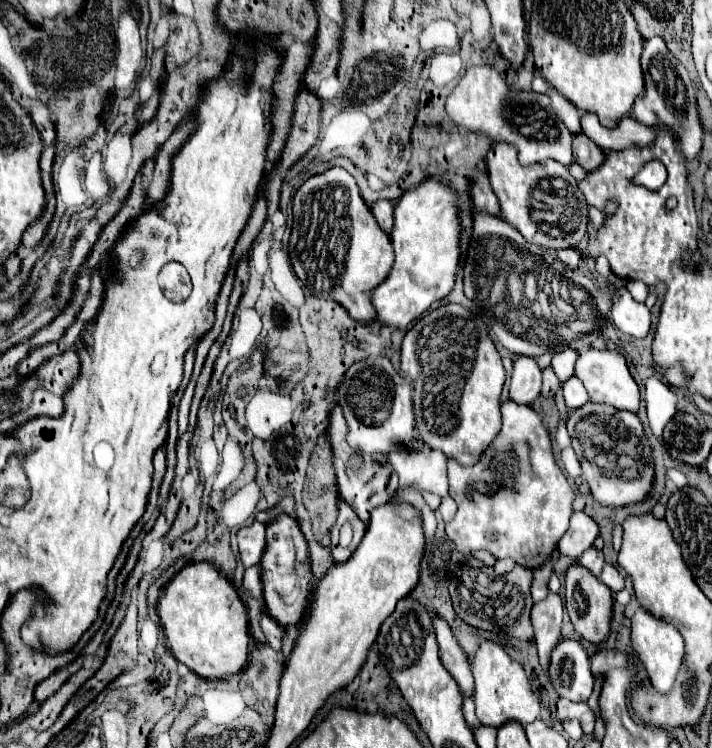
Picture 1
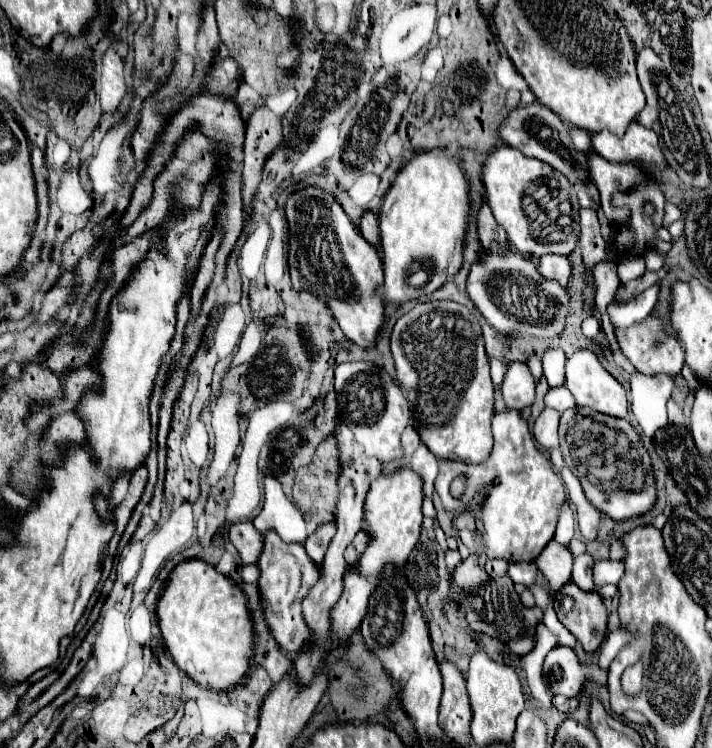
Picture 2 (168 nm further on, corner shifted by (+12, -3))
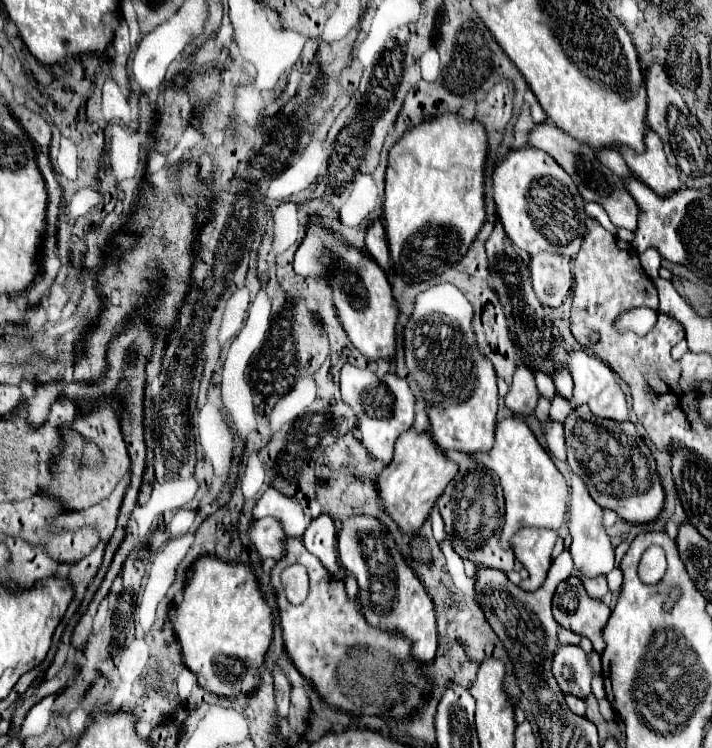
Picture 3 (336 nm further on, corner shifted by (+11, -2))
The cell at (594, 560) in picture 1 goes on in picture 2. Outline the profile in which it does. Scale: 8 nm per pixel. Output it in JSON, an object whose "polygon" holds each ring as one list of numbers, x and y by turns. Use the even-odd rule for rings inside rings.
{"polygon":[[584,553,584,555,578,555,574,559,574,571,572,571,572,581,582,589,582,591,600,591,600,587,596,587,594,579,592,579,592,565,594,565,594,559]]}

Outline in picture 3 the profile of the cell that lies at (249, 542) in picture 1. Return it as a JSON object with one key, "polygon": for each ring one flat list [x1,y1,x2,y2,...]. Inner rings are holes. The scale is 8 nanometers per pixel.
{"polygon":[[263,518,263,520,251,522,247,536,261,560,281,558,285,534,281,534,281,526,277,526,277,522,273,522,273,518]]}

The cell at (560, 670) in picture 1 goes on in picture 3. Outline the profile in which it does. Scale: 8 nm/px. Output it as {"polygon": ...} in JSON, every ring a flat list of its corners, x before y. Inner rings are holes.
{"polygon":[[559,646,553,658,553,676,563,690,563,694,573,694,579,698,585,698,591,694,591,682,595,676,601,676,601,656,593,650,591,656,587,656,579,646]]}

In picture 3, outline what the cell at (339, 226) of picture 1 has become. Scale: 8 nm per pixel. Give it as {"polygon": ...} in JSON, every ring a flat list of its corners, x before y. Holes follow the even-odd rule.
{"polygon":[[309,216,307,234,295,252,295,274,325,278,333,290,333,304,353,346,369,360,395,356,395,322,397,304,391,294,385,272,363,250,345,244,331,228,323,224,321,216]]}

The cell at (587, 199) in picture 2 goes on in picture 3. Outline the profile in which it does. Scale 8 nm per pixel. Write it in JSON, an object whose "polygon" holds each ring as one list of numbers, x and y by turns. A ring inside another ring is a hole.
{"polygon":[[585,202,585,212,587,212,591,218,595,218,601,226,605,226,605,230,609,230,611,234,615,234,615,226,611,224,609,216,605,214,605,210,603,210,597,202]]}

